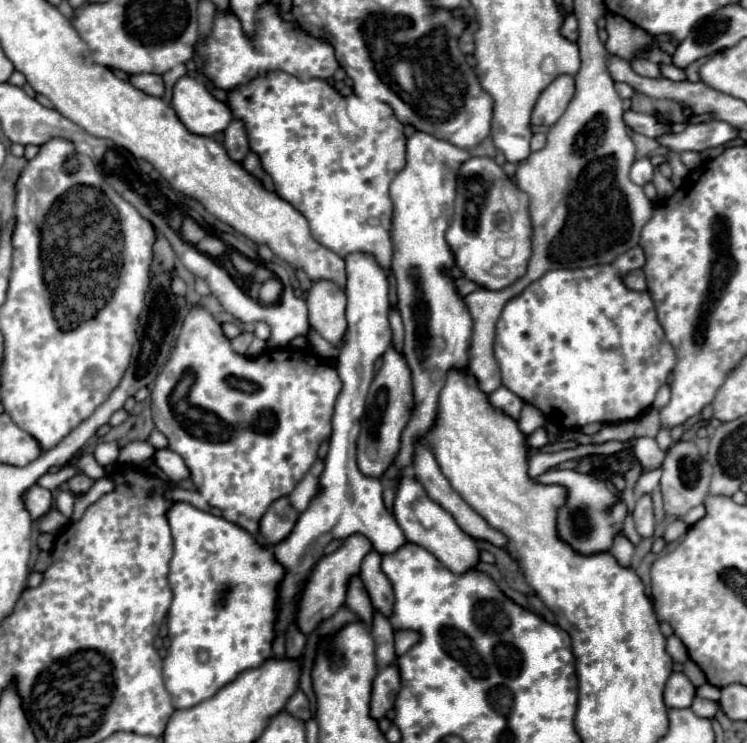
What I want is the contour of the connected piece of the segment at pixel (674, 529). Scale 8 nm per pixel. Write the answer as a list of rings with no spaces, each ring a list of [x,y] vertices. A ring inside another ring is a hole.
[[[676,519],[676,521],[672,521],[672,523],[666,527],[664,539],[666,539],[666,543],[672,543],[672,541],[676,541],[678,537],[682,537],[686,531],[688,531],[688,525],[686,525],[682,519]]]

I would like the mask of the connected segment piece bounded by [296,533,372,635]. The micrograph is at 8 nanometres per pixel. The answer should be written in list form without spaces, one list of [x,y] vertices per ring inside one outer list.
[[[354,533],[354,535],[350,535],[350,537],[344,539],[344,543],[342,543],[340,549],[336,549],[334,553],[322,557],[316,563],[316,569],[310,573],[310,579],[308,579],[306,589],[302,593],[300,609],[298,609],[298,615],[296,615],[296,621],[298,621],[298,627],[300,627],[302,633],[306,633],[306,635],[312,633],[322,621],[330,619],[340,607],[344,607],[350,579],[360,575],[360,563],[362,563],[362,559],[370,551],[372,551],[372,543],[364,535]]]

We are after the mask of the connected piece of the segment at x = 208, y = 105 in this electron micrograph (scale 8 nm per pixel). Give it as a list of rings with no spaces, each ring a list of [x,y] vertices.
[[[182,77],[174,85],[172,107],[188,131],[196,135],[220,133],[234,119],[228,105],[218,101],[202,83],[190,77]]]

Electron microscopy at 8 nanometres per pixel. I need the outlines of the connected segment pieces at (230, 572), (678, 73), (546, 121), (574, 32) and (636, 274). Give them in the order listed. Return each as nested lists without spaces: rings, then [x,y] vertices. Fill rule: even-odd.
[[[174,503],[174,507],[168,511],[168,521],[174,539],[168,581],[174,599],[168,611],[170,647],[164,659],[164,685],[172,695],[174,709],[190,709],[214,697],[242,671],[260,667],[264,659],[272,657],[272,641],[276,637],[276,603],[286,573],[272,555],[272,547],[260,545],[248,531],[226,521],[224,517],[200,511],[190,503]],[[200,651],[208,653],[204,663],[198,657]]]
[[[660,65],[660,69],[662,69],[662,75],[666,77],[666,79],[672,79],[672,81],[684,81],[686,79],[686,71],[684,69],[680,69],[680,67],[664,67],[664,65]]]
[[[558,75],[538,97],[532,125],[554,125],[556,119],[566,111],[570,99],[574,95],[574,77],[572,75]]]
[[[566,15],[564,19],[564,35],[568,35],[568,39],[576,41],[578,39],[578,23],[574,15]]]
[[[638,269],[638,271],[632,271],[624,277],[624,283],[634,289],[634,291],[646,291],[646,277],[644,277],[644,271]]]

